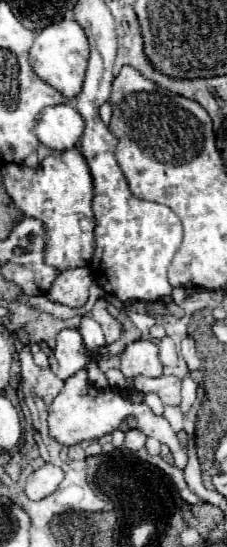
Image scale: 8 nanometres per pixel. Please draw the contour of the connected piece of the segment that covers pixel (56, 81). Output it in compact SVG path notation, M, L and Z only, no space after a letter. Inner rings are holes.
M62 18L60 22L54 22L40 30L36 34L36 40L30 48L30 64L34 72L50 84L54 90L58 90L64 98L74 98L82 90L82 80L84 80L84 70L88 64L88 38L78 26L74 18Z

